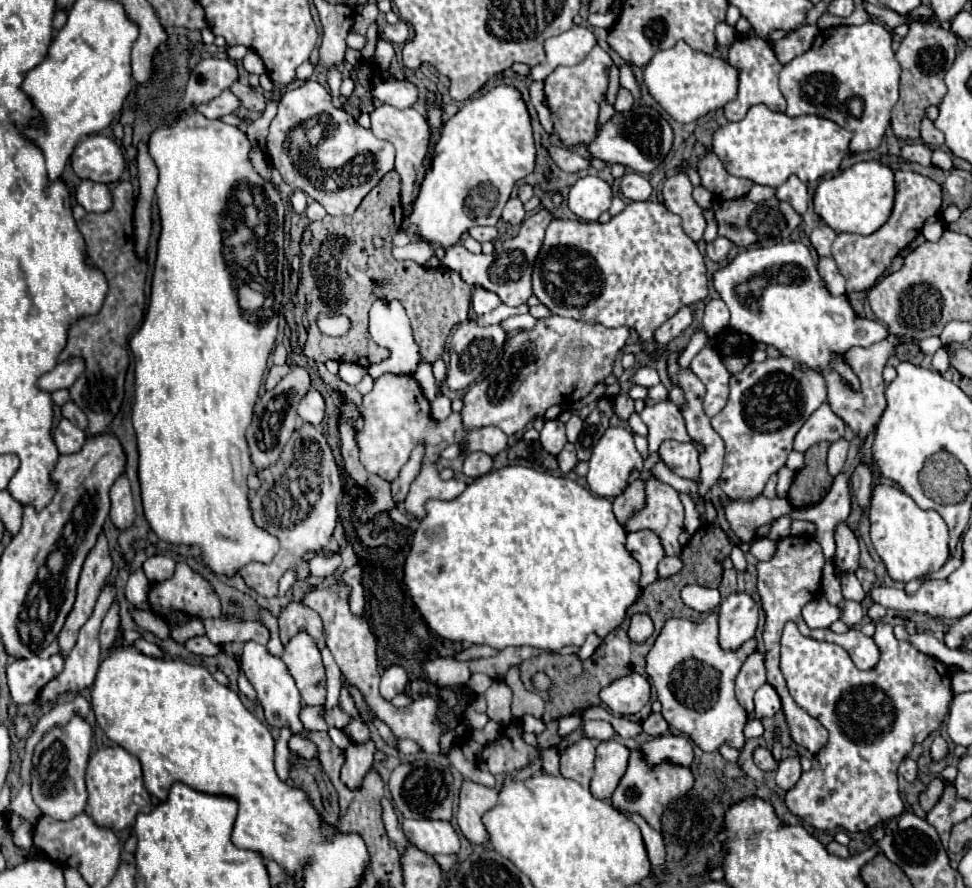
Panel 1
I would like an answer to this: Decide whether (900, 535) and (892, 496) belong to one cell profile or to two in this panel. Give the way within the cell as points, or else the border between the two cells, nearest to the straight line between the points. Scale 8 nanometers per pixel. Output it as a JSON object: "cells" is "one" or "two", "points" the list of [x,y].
{"cells":"one","points":[[896,516]]}

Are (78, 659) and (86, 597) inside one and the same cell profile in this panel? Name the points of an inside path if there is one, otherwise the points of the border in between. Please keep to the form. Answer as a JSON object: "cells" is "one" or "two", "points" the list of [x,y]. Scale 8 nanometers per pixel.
{"cells":"two","points":[[65,658],[68,658],[72,649],[76,646],[80,629],[92,616],[101,590],[110,580]]}

